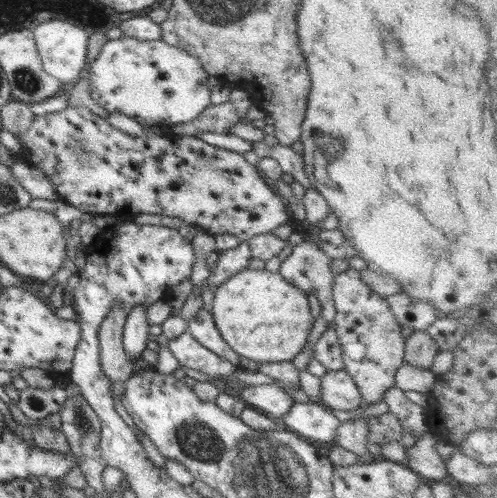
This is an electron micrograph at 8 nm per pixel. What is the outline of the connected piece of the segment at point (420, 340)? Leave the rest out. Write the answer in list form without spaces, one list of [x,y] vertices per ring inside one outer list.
[[[414,331],[405,339],[403,363],[422,370],[431,370],[438,351],[436,341],[426,331]]]

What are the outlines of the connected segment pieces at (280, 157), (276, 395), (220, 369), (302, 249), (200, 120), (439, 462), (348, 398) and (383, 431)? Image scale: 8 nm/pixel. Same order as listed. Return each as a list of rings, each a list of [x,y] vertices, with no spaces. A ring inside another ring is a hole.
[[[263,141],[252,144],[252,152],[256,158],[274,158],[283,173],[292,174],[295,182],[302,184],[305,188],[314,188],[312,182],[308,179],[307,172],[304,169],[304,160],[302,156],[296,154],[291,146],[266,146]]]
[[[276,383],[241,387],[239,393],[250,407],[256,408],[277,421],[288,414],[294,403],[293,398]]]
[[[183,332],[174,340],[165,341],[180,366],[214,376],[230,378],[240,366],[235,367],[228,360],[222,360],[215,352],[200,344],[190,333]]]
[[[302,241],[300,244],[293,246],[292,253],[281,262],[277,272],[307,295],[317,294],[321,299],[321,316],[328,322],[329,326],[332,326],[336,314],[335,302],[333,301],[333,280],[336,272],[332,269],[332,261],[329,260],[327,254],[317,242]]]
[[[224,102],[218,106],[208,106],[195,120],[175,125],[172,131],[175,135],[190,137],[202,132],[226,133],[228,127],[238,124],[240,120],[232,102]]]
[[[426,432],[416,438],[413,446],[407,448],[405,465],[426,481],[440,481],[447,476],[445,462],[437,455],[435,449],[437,441],[430,432]]]
[[[327,371],[321,378],[321,400],[325,406],[330,406],[334,410],[356,410],[363,404],[360,389],[356,386],[355,380],[345,372]]]
[[[390,411],[374,417],[365,417],[369,428],[367,436],[367,449],[370,456],[380,458],[382,443],[401,440],[401,424]]]

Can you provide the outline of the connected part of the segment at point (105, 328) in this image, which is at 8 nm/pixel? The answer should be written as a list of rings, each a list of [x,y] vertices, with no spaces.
[[[114,305],[98,329],[100,345],[100,370],[109,380],[128,380],[133,375],[133,364],[126,358],[123,347],[123,328],[127,312]]]

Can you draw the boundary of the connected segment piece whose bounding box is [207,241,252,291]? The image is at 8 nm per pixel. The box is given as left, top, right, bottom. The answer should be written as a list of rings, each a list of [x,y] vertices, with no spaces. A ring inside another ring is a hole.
[[[247,241],[241,242],[234,248],[220,251],[218,261],[208,277],[207,286],[215,291],[225,280],[233,274],[246,269],[251,259],[251,250]]]

